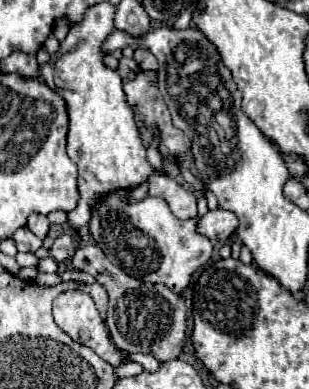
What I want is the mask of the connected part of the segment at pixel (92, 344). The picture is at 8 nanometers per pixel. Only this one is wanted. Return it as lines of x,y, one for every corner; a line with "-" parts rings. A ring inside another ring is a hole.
79,290
59,294
53,302
53,318
63,332
79,340
83,346
95,350
103,360
113,366
121,364
121,354
109,342
105,322
101,320
89,294

